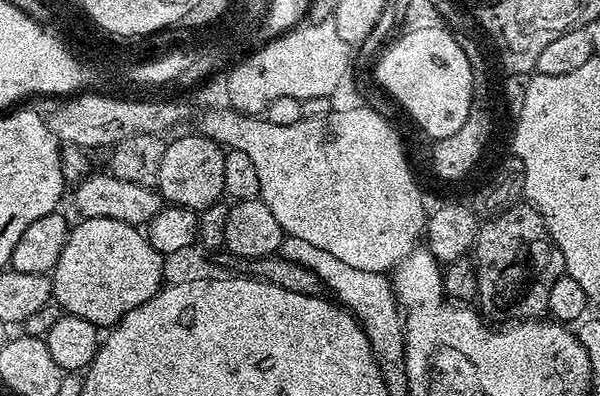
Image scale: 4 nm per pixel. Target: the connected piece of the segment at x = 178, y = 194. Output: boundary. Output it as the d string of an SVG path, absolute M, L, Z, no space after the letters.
M193 131L190 137L177 137L166 144L163 163L159 163L156 188L170 206L200 211L216 205L225 193L223 159L226 150L211 137L202 137Z

